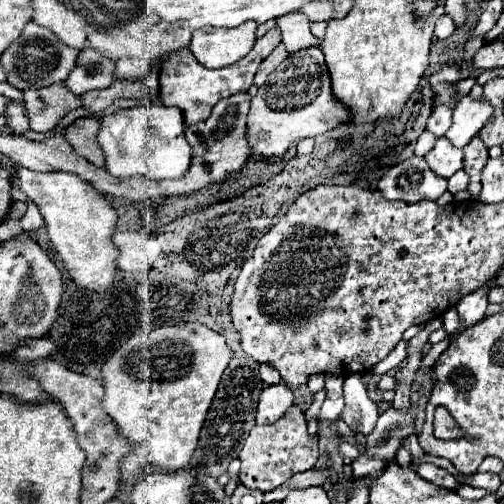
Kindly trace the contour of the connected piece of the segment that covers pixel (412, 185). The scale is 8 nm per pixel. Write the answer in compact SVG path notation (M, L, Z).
M414 155L394 165L376 187L388 201L436 201L446 191L446 179L434 175L430 167L426 167L426 161Z

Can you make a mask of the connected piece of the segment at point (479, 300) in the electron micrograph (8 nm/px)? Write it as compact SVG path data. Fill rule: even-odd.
M490 285L460 299L460 303L456 305L456 311L460 319L466 321L466 325L474 325L484 317L488 307L488 293L490 293Z

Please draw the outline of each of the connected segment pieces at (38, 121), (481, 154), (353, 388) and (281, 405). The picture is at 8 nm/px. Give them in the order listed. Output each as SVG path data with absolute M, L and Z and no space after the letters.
M54 83L44 89L24 91L24 103L32 131L48 133L66 113L78 109L82 101L78 95L70 95L64 83Z
M474 137L470 145L464 149L464 171L468 173L469 185L467 191L471 199L477 201L481 191L482 169L488 161L488 149L480 137Z
M355 373L344 377L344 409L340 413L342 421L356 433L368 435L374 429L374 423L380 417L378 405L368 397L366 385L361 374Z
M284 383L266 387L260 393L260 403L258 403L258 411L256 411L256 423L258 425L276 423L290 409L292 403L294 403L294 395Z

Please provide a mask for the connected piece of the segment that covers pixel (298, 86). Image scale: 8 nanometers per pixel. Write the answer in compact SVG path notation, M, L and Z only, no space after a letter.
M320 47L300 49L292 55L288 55L288 59L284 59L268 75L266 83L258 87L256 97L252 97L252 107L248 113L248 127L246 127L250 155L282 157L288 151L288 147L294 145L296 141L306 139L306 137L324 135L326 131L334 129L336 125L346 123L346 119L350 119L350 111L342 103L338 103L330 93L330 75L328 75L328 67L324 63L324 53L320 51Z

